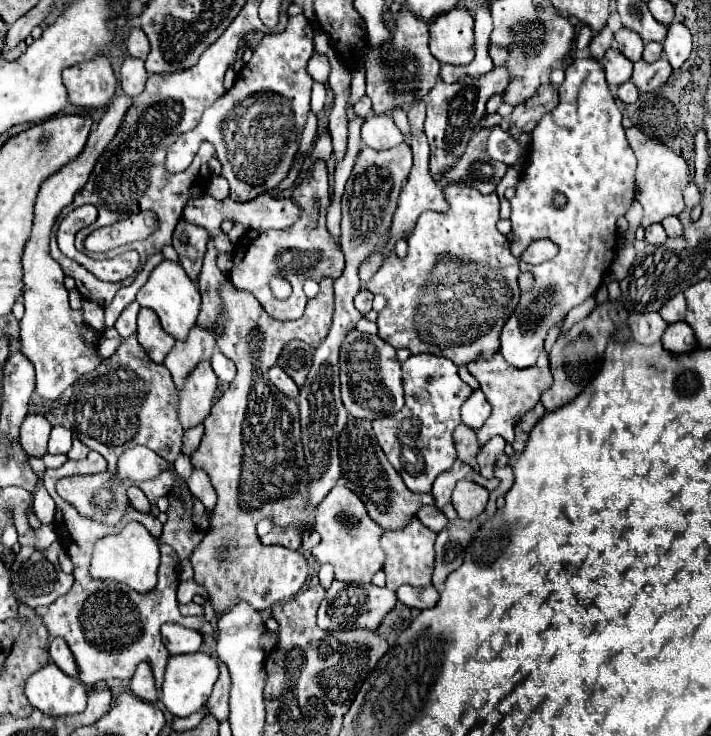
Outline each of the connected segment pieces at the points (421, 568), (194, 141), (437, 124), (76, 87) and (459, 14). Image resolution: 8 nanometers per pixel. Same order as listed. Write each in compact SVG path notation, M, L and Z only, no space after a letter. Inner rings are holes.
M417 517L409 521L409 525L401 531L385 533L381 539L381 545L387 553L387 561L383 571L387 573L387 589L397 591L401 585L413 585L413 587L431 587L431 571L433 571L433 543L435 543L435 533L427 528Z
M303 15L291 17L283 33L265 35L255 47L251 61L237 75L235 87L203 113L197 129L205 139L197 135L197 129L183 133L169 147L165 167L171 173L185 171L201 141L209 141L217 149L217 159L223 165L223 177L231 185L233 201L251 201L257 195L275 189L289 173L307 121L313 83L307 75L307 61L313 51L313 29Z
M497 67L495 71L479 79L465 79L465 83L455 83L455 85L447 85L445 81L439 81L433 87L433 91L429 93L429 103L427 103L425 135L431 147L429 171L435 183L441 183L441 173L451 169L463 155L473 135L473 127L485 115L485 105L489 97L495 93L503 93L507 85L509 85L509 71L505 67Z
M103 55L101 59L65 69L63 83L69 91L69 103L87 111L107 107L119 85L107 57Z
M455 7L449 13L437 15L429 31L429 49L435 59L451 65L467 65L473 61L473 17L467 9Z

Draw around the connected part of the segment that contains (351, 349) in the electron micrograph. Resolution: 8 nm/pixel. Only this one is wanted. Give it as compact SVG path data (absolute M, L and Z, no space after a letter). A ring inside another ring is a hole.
M351 331L341 349L341 395L353 417L373 421L397 413L403 407L403 377L395 349L377 335Z

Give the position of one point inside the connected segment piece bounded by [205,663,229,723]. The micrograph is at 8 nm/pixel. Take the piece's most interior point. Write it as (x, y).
(217, 705)

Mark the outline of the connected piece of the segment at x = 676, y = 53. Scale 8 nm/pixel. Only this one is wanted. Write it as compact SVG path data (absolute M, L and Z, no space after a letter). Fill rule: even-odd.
M673 21L669 25L667 37L663 41L663 51L665 51L665 57L667 57L667 61L671 63L673 69L679 69L689 59L689 53L691 53L691 33L685 29L683 23Z

